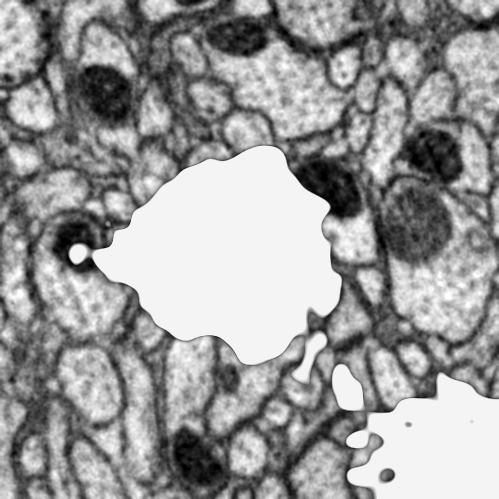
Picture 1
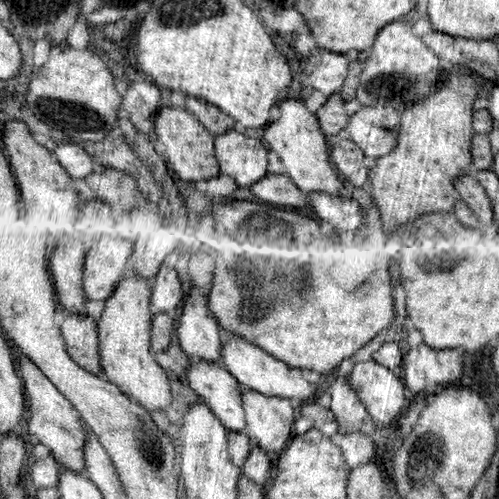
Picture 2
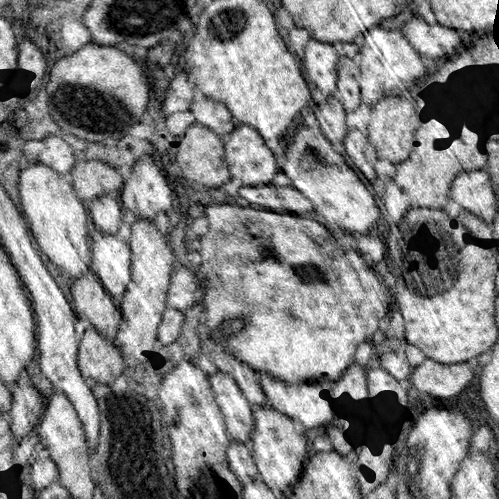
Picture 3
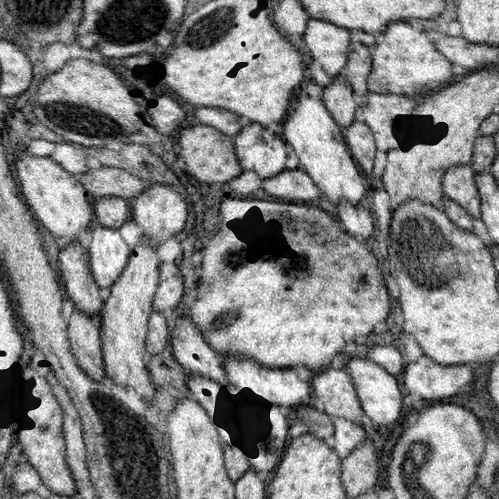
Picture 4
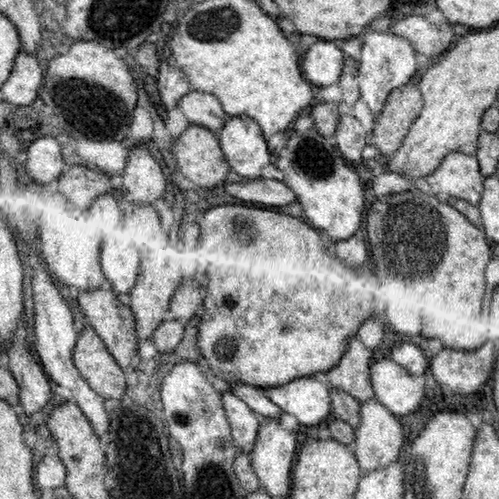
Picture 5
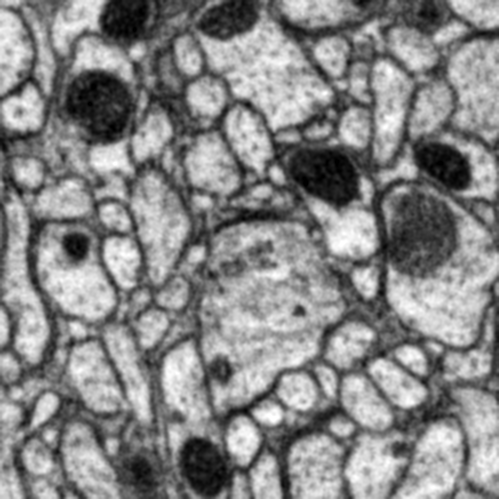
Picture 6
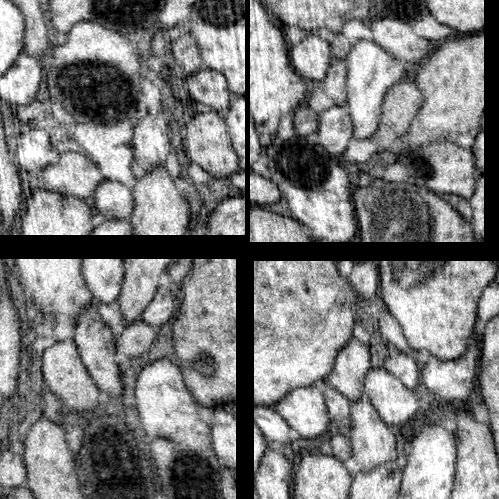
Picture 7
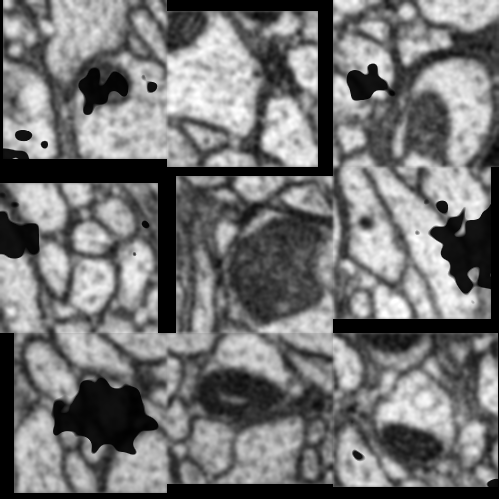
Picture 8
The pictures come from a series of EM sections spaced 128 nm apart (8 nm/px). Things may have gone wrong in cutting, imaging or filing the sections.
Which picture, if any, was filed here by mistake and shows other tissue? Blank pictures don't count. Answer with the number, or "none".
none

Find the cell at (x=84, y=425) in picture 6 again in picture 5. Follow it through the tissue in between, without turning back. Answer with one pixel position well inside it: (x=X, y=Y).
(x=86, y=466)

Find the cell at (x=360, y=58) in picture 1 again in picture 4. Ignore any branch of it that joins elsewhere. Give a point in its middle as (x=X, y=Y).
(x=328, y=44)

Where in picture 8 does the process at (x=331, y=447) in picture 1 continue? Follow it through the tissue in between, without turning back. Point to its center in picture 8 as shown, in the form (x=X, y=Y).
(x=146, y=483)

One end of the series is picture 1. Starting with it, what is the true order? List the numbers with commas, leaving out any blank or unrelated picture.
1, 6, 7, 5, 3, 4, 2, 8

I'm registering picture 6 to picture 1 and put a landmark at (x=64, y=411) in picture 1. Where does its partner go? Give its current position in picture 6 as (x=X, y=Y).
(x=68, y=407)

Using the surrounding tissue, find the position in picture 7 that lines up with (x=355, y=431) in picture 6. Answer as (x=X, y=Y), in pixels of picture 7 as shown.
(x=358, y=453)

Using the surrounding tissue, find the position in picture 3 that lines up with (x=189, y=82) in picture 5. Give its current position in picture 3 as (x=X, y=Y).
(x=207, y=85)

